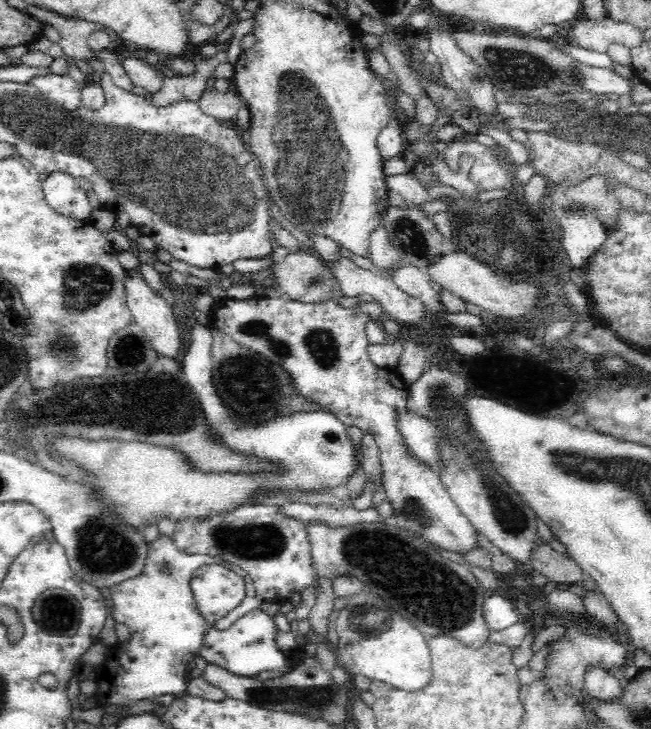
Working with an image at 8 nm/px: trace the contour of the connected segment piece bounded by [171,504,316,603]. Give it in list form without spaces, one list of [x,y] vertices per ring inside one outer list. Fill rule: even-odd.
[[[276,505],[238,507],[228,515],[217,515],[205,522],[182,520],[175,523],[171,539],[186,554],[208,554],[232,565],[238,564],[248,572],[264,601],[285,602],[294,592],[300,593],[314,583],[316,571],[306,524],[286,516]]]

